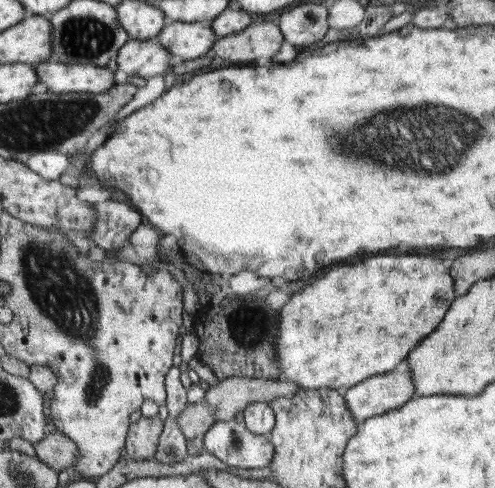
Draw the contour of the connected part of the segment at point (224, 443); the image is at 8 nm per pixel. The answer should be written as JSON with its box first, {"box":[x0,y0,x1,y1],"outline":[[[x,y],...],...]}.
{"box":[203,418,275,467],"outline":[[[235,418],[216,421],[203,438],[204,450],[218,457],[228,467],[270,467],[275,453],[269,435],[257,435],[249,431],[245,422]]]}

